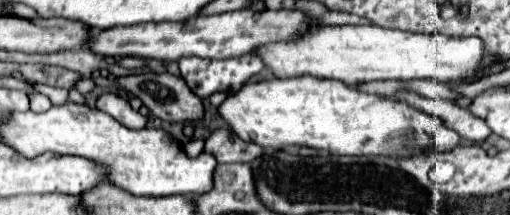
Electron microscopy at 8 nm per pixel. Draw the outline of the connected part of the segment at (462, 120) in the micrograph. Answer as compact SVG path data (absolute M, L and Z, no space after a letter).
M398 92L398 94L394 94L394 98L404 100L404 102L416 106L418 110L424 110L424 112L440 118L448 128L456 130L466 140L484 142L492 134L492 130L486 126L484 120L472 116L466 108L456 106L450 100L432 100L432 98L414 94L414 92Z

